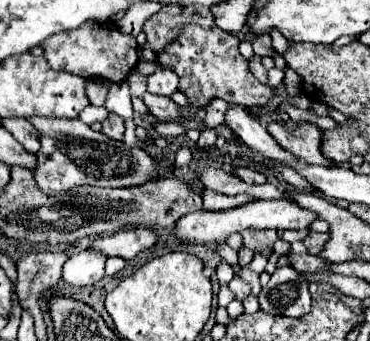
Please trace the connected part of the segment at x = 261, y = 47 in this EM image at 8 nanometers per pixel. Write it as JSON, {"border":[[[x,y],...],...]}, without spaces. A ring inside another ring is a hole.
{"border":[[[259,34],[259,36],[255,38],[253,50],[255,50],[255,54],[259,54],[259,56],[273,56],[273,60],[283,58],[283,56],[279,56],[279,54],[273,50],[273,46],[271,46],[271,36],[267,36],[267,34]]]}

